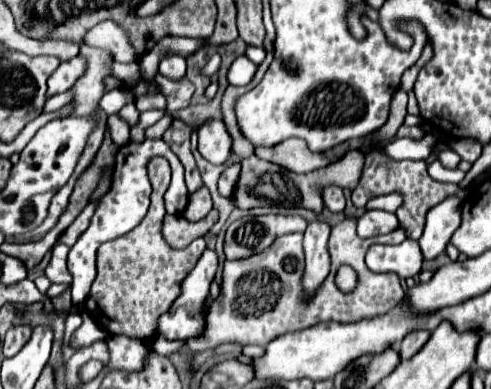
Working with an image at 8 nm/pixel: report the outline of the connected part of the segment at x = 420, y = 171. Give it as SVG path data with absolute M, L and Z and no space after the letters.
M382 146L372 148L370 152L366 152L366 164L362 170L362 178L358 182L358 186L352 192L352 202L356 208L364 208L364 204L378 194L390 194L390 192L400 192L404 196L404 204L396 210L400 228L404 228L406 236L412 240L418 240L422 236L424 230L424 218L426 212L440 204L446 196L450 194L460 194L460 198L464 196L464 192L456 186L456 184L444 184L444 182L436 182L428 176L426 172L426 162L414 162L414 160L394 160L390 156L386 156L382 152Z

